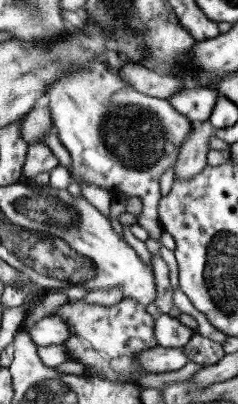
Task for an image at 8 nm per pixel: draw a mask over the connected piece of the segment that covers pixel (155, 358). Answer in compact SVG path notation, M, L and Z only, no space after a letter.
M157 345L139 351L137 363L143 367L143 371L149 373L163 373L175 371L187 363L187 357L183 355L181 348L166 348Z

